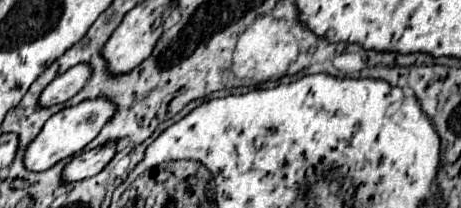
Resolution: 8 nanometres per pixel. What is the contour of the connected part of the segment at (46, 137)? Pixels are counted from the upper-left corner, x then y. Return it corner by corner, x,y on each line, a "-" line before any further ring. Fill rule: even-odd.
107,97
87,99
87,101
81,101
79,105
61,109
59,113
55,113
53,117
47,119
41,133
27,147
25,167
29,171
47,171
49,167
59,163
61,159
67,159
71,155
79,153
85,145
89,145
101,133
101,129
115,117
115,113
117,113
117,105

